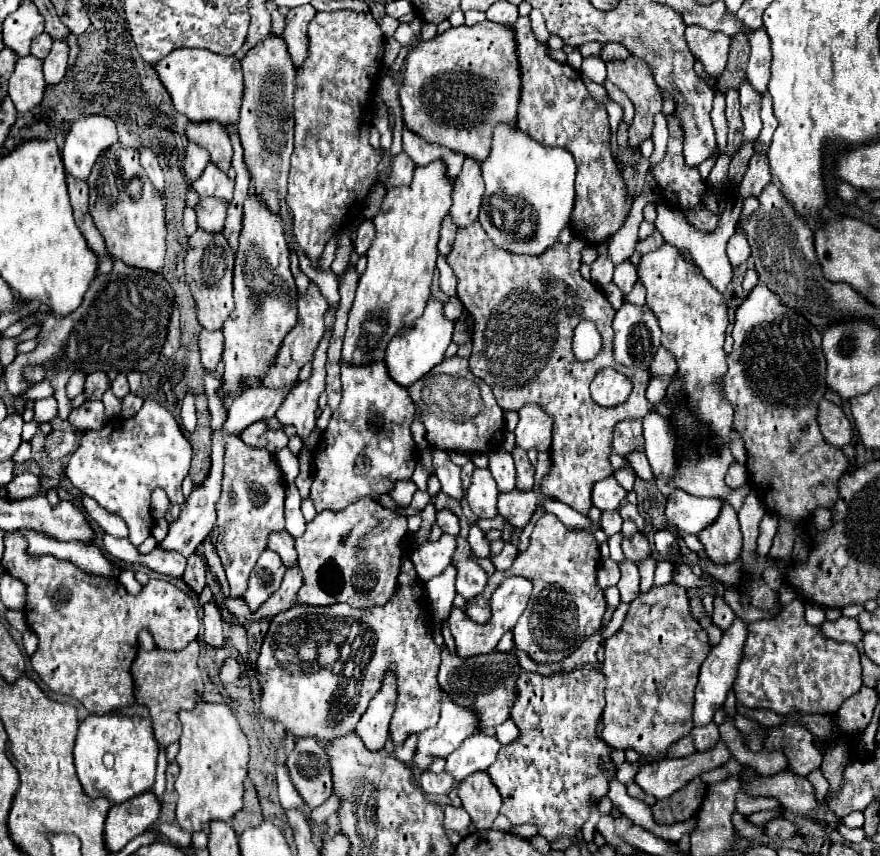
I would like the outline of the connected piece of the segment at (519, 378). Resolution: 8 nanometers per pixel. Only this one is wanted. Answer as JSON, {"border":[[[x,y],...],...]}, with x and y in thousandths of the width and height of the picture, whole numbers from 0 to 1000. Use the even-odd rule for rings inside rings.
{"border":[[[540,257],[519,269],[519,278],[508,299],[519,322],[519,346],[540,374],[538,411],[533,418],[535,435],[558,451],[572,479],[610,472],[628,488],[628,544],[615,568],[619,577],[647,589],[658,600],[667,600],[672,593],[674,565],[697,554],[692,542],[697,498],[713,488],[728,491],[740,477],[733,465],[740,439],[703,428],[697,421],[694,376],[699,362],[685,339],[658,318],[660,294],[667,287],[665,280],[653,278],[644,287],[633,283],[610,301],[583,297],[565,290]],[[660,374],[672,374],[685,393],[683,411],[669,423],[658,423],[649,409],[651,386]],[[685,430],[699,430],[715,439],[719,456],[713,470],[694,477],[683,477],[674,470],[669,449]]]}

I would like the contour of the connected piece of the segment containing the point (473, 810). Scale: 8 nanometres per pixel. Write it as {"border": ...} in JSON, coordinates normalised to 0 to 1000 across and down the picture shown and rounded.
{"border":[[[540,902],[522,916],[522,932],[542,970],[556,970],[569,944],[569,930],[553,902]]]}

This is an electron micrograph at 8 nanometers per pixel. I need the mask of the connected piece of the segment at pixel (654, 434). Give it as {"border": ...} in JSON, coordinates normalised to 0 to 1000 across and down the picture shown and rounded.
{"border":[[[738,481],[738,486],[731,488],[731,512],[733,512],[733,530],[738,535],[742,554],[760,561],[769,549],[767,512],[760,491],[747,481]]]}

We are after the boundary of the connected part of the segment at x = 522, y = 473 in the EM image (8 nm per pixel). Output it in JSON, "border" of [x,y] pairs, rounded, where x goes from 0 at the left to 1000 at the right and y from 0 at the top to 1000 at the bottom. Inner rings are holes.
{"border":[[[585,521],[581,530],[583,530],[585,544],[588,544],[588,570],[592,570],[592,572],[603,572],[603,570],[606,570],[608,547],[606,547],[606,542],[603,542],[601,535],[599,535],[599,526]]]}

